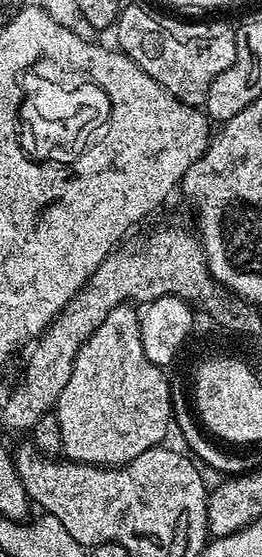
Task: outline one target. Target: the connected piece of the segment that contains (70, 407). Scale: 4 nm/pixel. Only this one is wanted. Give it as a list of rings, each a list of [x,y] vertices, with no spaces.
[[[132,304],[115,307],[115,311],[111,311],[111,315],[107,315],[107,319],[103,319],[83,343],[71,379],[67,379],[67,387],[63,387],[63,395],[57,400],[55,412],[59,435],[63,435],[61,453],[71,461],[116,467],[126,465],[135,459],[135,455],[143,455],[143,451],[158,448],[166,434],[167,423],[175,417],[173,393],[169,390],[165,373],[162,366],[151,363],[151,359],[143,355],[138,310]]]

